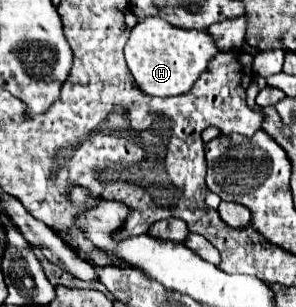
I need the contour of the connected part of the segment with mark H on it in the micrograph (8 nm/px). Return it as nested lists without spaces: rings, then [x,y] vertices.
[[[144,17],[132,29],[124,53],[134,81],[144,93],[172,97],[188,93],[220,49],[206,29],[180,29],[162,17]]]

